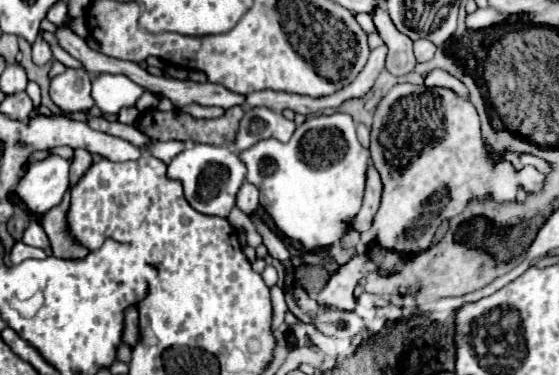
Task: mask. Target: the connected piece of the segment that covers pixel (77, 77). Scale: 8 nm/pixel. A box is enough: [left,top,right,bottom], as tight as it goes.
[50,68,94,112]

